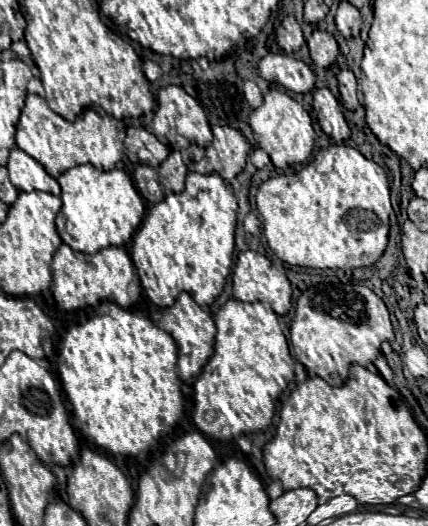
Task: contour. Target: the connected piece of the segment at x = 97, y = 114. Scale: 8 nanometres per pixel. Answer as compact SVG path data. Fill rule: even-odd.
M36 94L26 96L26 104L16 126L16 146L40 162L54 178L78 164L92 164L98 170L112 170L124 156L123 138L120 138L118 128L100 106L90 106L74 122L68 122L52 112L46 100Z

